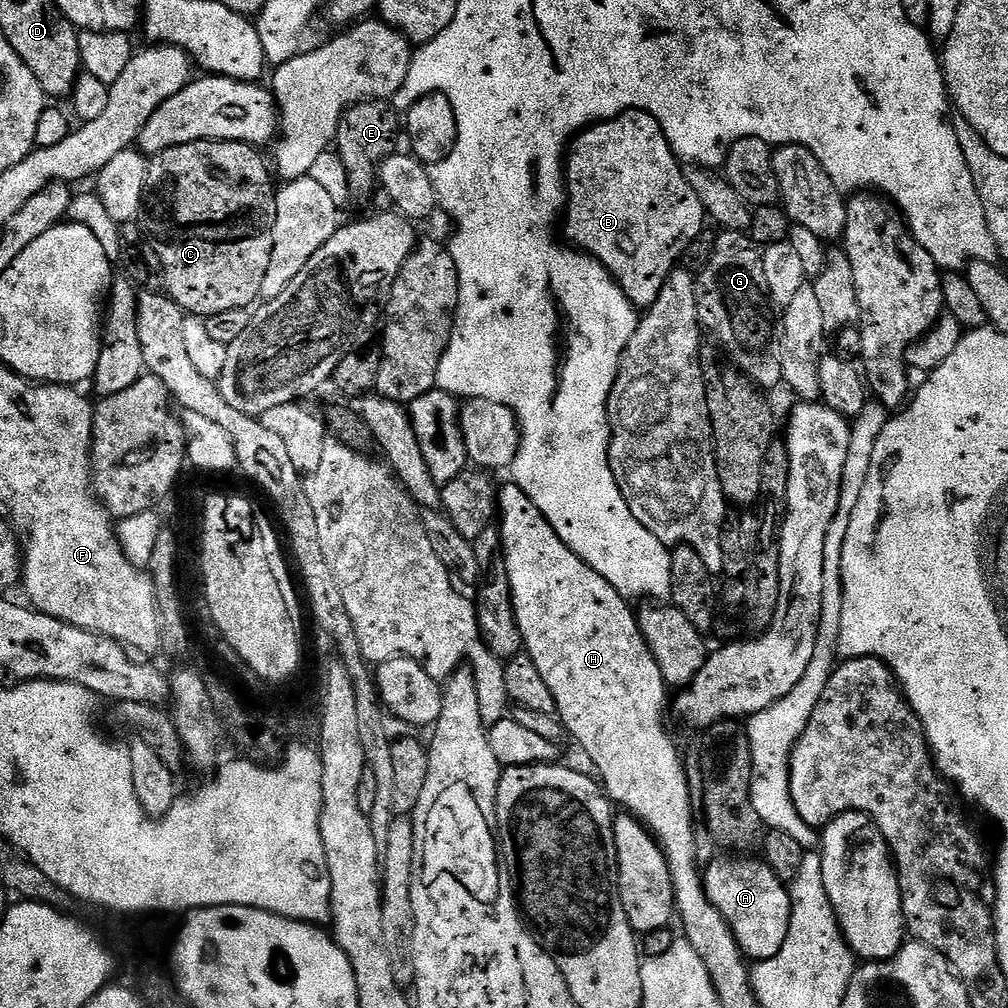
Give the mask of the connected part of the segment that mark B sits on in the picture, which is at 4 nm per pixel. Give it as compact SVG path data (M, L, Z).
M630 110L613 120L591 125L567 149L563 239L571 247L593 256L616 279L616 285L636 309L646 310L658 302L666 278L683 261L680 259L684 251L699 238L704 224L702 202L698 202L698 194L694 194L681 161L672 153L662 126L650 114Z

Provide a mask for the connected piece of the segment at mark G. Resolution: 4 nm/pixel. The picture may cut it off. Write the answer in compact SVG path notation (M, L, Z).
M743 232L719 233L716 245L712 248L712 257L708 265L696 276L696 297L698 298L698 318L701 329L713 332L724 343L723 351L727 359L735 364L753 384L764 382L764 390L774 390L781 387L784 375L782 374L782 362L779 351L773 350L774 341L778 336L778 320L772 317L774 305L768 299L768 287L762 270L764 257L761 249L753 244L751 235Z

